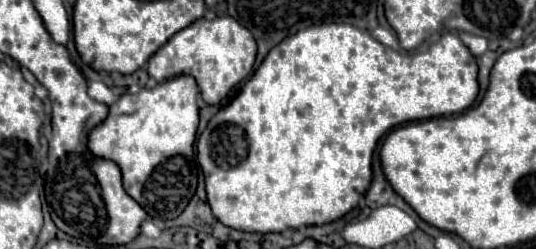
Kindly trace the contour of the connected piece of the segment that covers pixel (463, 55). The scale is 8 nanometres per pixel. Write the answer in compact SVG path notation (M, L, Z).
M329 23L329 25L313 25L307 27L293 37L287 37L279 45L275 45L261 67L253 73L253 77L243 85L241 93L223 107L207 125L207 129L201 133L197 141L197 161L205 175L207 185L207 200L215 219L219 219L223 225L247 231L247 233L283 233L285 229L299 229L303 225L325 225L335 219L341 219L351 209L359 205L361 195L369 189L373 179L373 151L379 143L379 139L395 125L415 121L415 119L429 119L429 117L441 117L441 115L453 115L469 109L477 95L479 95L479 81L477 81L477 61L471 55L471 51L463 45L459 35L445 33L437 43L429 45L427 49L421 49L417 53L397 53L377 39L371 37L369 31L347 25L347 23Z

